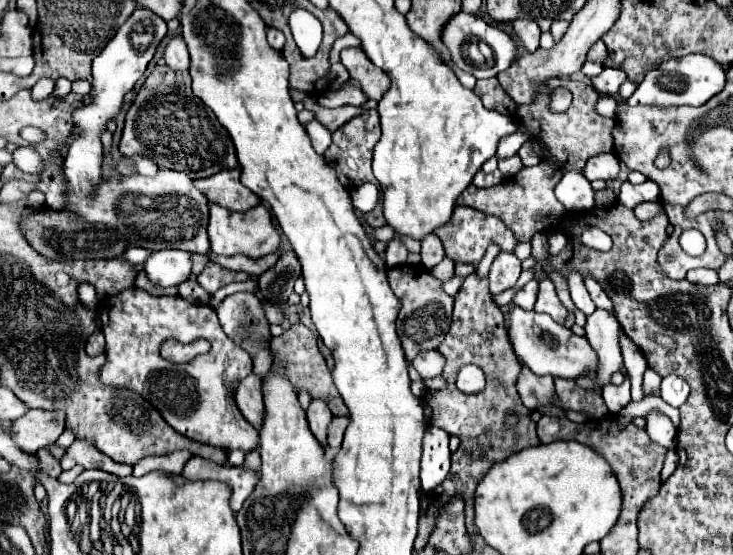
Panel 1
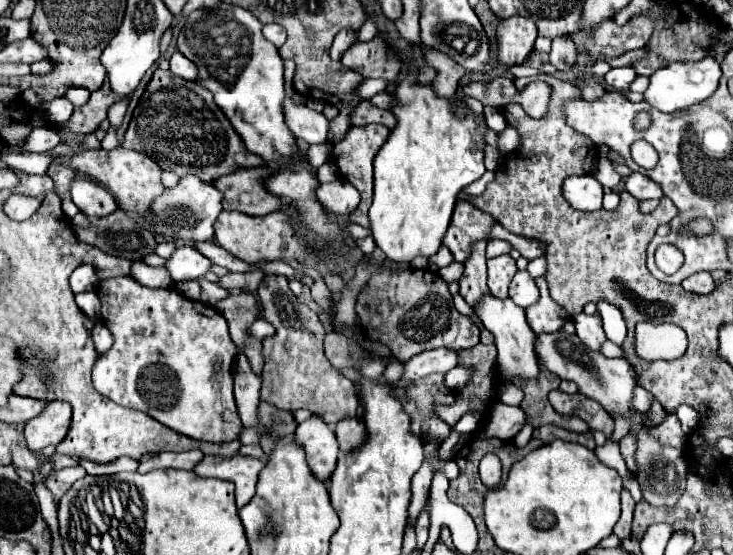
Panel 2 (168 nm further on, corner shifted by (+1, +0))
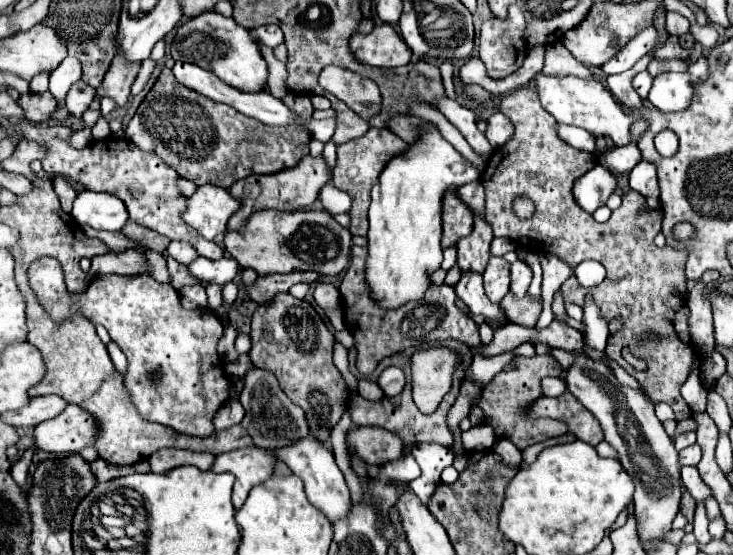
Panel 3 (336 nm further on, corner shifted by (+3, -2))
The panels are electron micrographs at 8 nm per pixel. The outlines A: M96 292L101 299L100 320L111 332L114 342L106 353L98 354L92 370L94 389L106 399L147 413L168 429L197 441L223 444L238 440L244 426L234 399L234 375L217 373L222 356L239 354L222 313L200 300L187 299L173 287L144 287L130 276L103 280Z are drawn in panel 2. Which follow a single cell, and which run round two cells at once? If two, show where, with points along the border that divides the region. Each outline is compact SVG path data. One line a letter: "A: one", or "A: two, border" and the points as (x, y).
A: one

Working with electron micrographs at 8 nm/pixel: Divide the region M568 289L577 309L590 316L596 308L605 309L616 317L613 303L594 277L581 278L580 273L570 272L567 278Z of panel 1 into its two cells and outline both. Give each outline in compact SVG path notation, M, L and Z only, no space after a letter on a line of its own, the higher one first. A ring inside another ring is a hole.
M570 272L567 278L568 289L577 309L586 316L590 316L596 310L596 304L592 301L580 273Z
M587 276L586 278L583 278L583 282L588 290L588 293L590 294L590 297L592 298L592 301L596 304L596 307L605 309L608 311L609 315L616 317L616 312L611 299L608 295L606 295L601 285L594 280L594 277Z

